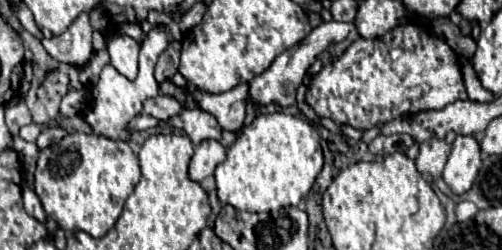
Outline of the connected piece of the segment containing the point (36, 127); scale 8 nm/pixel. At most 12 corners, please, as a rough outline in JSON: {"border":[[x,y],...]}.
{"border":[[28,124],[20,130],[20,138],[36,142],[46,124]]}

